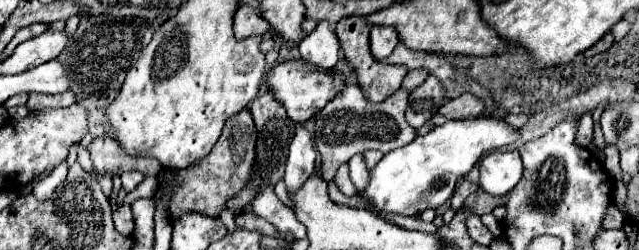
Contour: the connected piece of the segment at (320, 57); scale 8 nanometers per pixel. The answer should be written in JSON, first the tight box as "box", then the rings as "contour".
{"box":[298,21,340,71],"contour":[[[326,21],[318,23],[318,27],[298,45],[298,51],[304,61],[316,65],[322,71],[334,69],[340,59],[338,37]]]}

